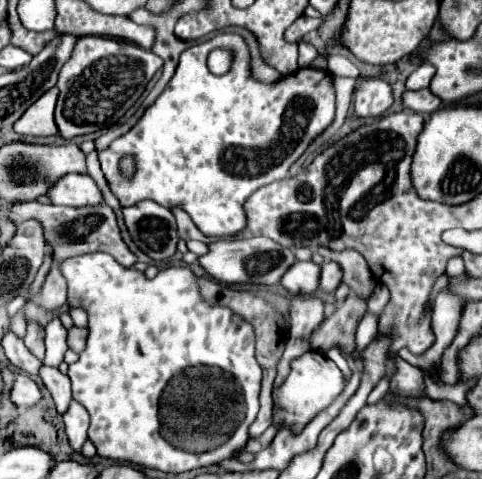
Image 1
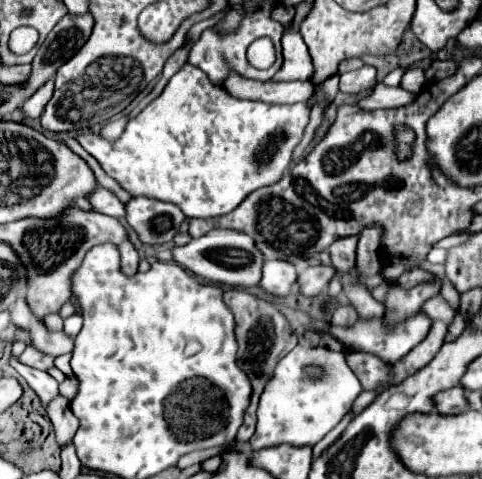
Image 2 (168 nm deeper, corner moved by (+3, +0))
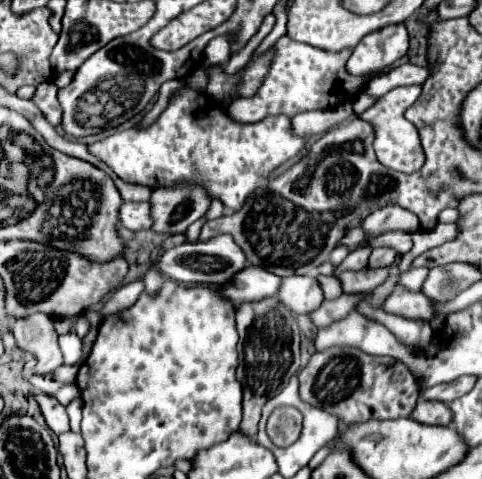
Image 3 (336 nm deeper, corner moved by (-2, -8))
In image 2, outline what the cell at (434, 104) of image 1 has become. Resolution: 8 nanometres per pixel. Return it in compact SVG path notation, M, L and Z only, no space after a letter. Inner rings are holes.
M383 82L377 84L375 92L371 92L369 96L365 96L359 106L367 108L367 110L377 110L377 108L403 108L409 106L417 100L417 94L411 94L403 88L391 88L385 86Z

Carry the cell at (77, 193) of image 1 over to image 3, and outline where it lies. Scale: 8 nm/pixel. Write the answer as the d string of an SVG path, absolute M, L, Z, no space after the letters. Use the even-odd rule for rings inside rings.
M124 202L120 208L120 222L134 232L148 230L154 224L150 210L150 202Z

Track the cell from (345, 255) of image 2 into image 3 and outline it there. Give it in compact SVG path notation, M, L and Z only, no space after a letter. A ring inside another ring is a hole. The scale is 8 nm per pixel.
M350 228L350 230L346 230L346 234L344 234L344 238L340 242L350 246L350 248L354 248L354 246L358 246L364 240L364 236L366 234L362 234L362 228Z

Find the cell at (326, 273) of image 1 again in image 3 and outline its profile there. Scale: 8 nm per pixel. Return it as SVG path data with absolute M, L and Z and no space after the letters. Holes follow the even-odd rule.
M288 276L288 278L282 278L278 298L292 312L310 314L322 304L324 294L322 294L322 288L316 278Z

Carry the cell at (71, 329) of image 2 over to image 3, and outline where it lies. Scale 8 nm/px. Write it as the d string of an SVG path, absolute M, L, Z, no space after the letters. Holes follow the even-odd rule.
M66 334L66 336L60 336L60 350L63 354L63 364L76 366L82 362L82 342L76 334Z

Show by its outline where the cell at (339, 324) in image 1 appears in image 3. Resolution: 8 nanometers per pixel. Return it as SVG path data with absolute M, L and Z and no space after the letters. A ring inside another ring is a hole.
M398 204L378 208L362 222L362 230L368 236L378 236L378 234L390 232L390 230L416 232L418 228L420 228L418 216L414 216L414 212L410 212Z

